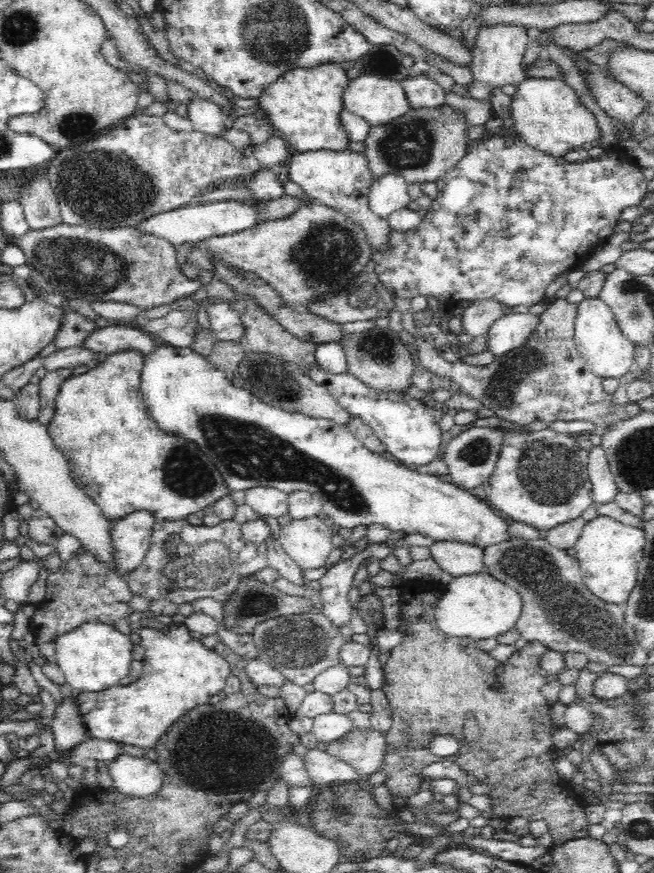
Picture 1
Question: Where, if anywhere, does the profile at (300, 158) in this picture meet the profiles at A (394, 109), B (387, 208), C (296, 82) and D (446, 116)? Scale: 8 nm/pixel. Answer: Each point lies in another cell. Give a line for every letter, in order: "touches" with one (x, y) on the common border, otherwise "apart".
A: apart
B: touches (370, 208)
C: touches (322, 149)
D: touches (367, 166)

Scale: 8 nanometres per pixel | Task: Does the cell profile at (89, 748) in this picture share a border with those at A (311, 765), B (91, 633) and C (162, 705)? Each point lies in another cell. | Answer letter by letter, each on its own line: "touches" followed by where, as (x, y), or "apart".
A: apart
B: apart
C: touches (103, 739)

